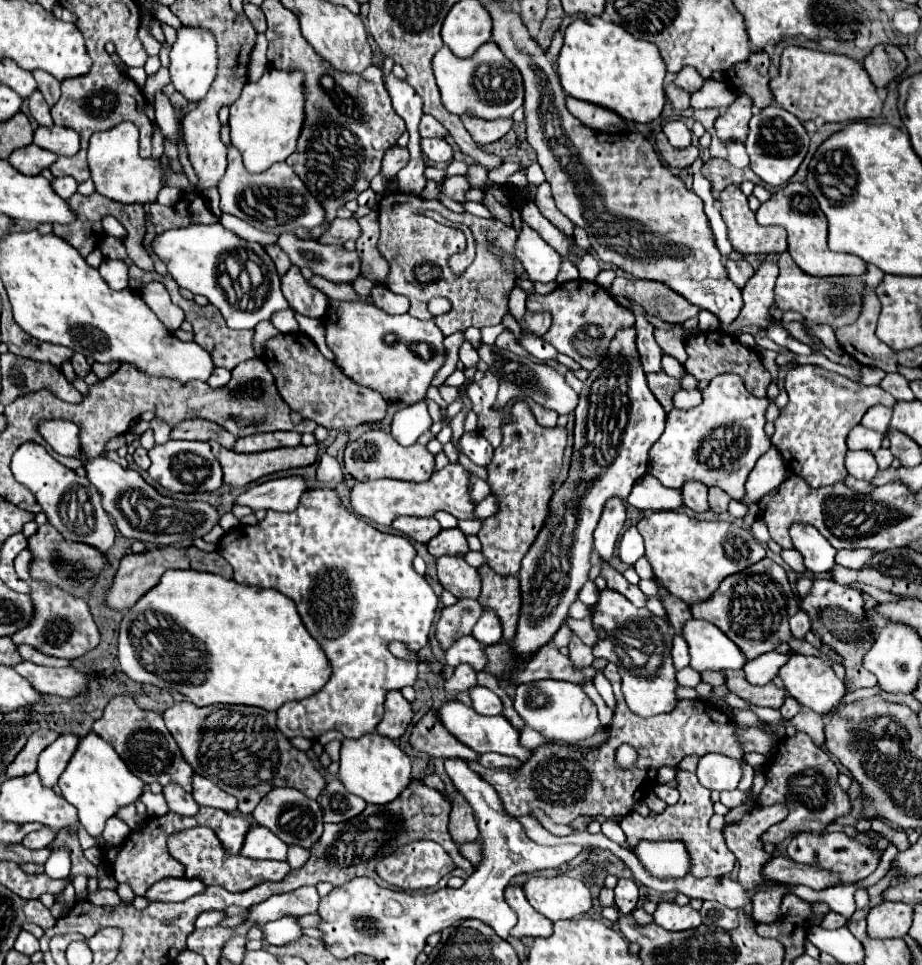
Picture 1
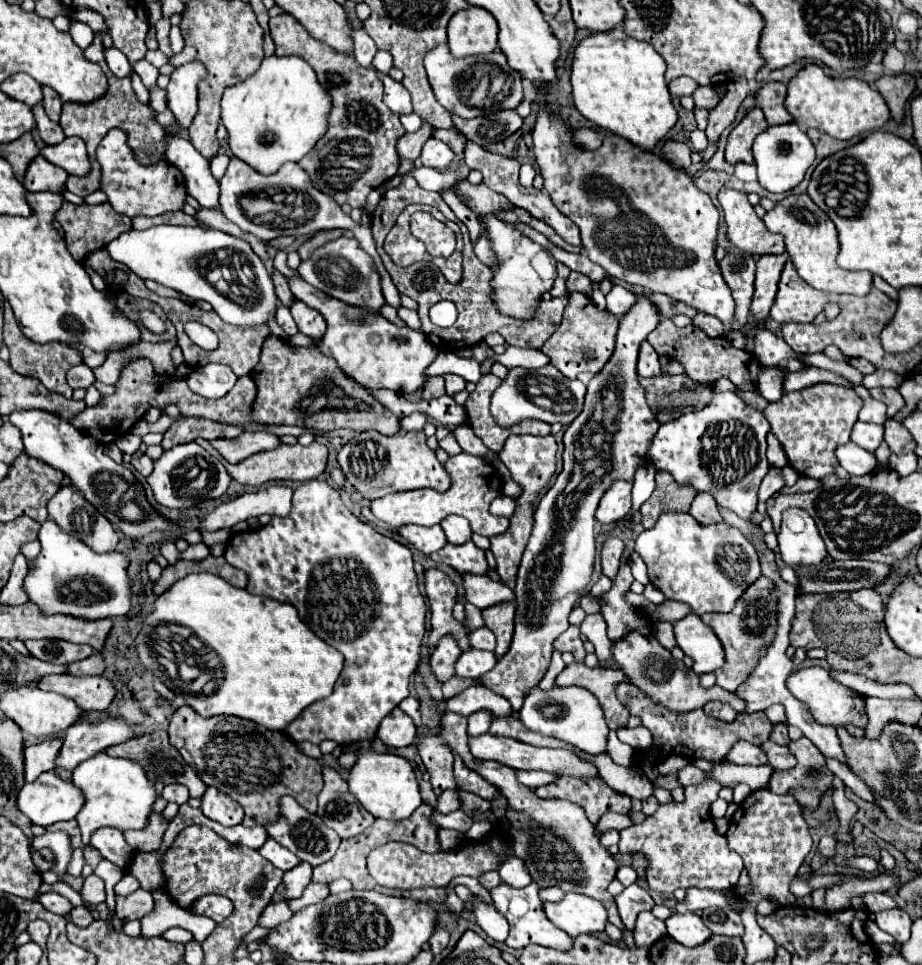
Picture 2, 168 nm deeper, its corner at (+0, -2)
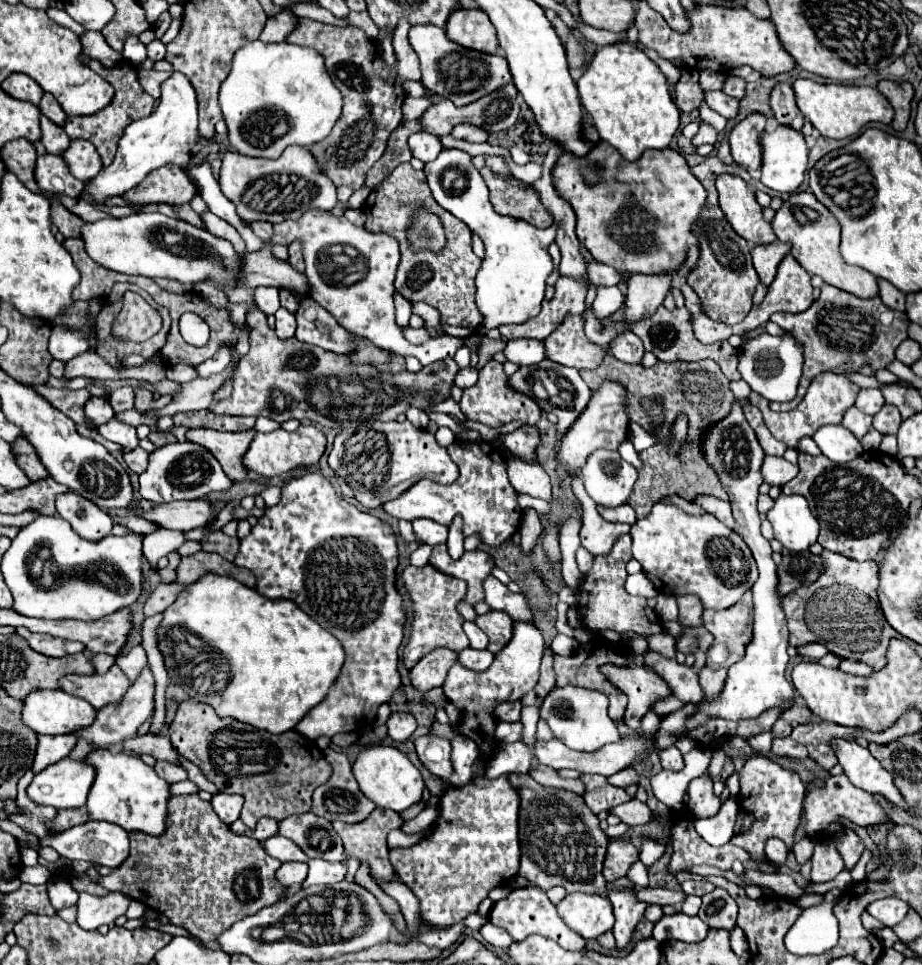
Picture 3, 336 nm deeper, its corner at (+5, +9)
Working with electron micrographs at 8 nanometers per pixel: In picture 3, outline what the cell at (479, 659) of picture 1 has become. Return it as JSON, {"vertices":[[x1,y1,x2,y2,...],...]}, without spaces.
{"vertices":[[465,648,459,654,459,662,475,672,483,672,491,666,491,662,495,660,495,656,489,650,473,650,473,648]]}

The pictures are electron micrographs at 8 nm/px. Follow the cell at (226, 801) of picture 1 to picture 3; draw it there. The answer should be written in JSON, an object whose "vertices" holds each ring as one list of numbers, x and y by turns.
{"vertices":[[215,794,213,796,213,800,211,800,211,804,213,804,213,810,217,812,217,816,227,824,227,826,231,826,237,818,239,818,239,814,241,814,241,806,243,806,243,798,241,796,229,796,229,794]]}

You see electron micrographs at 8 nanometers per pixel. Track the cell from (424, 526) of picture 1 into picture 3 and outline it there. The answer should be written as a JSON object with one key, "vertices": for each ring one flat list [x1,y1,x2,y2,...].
{"vertices":[[413,520,413,530,417,534,417,538,423,542,423,544,429,544,429,546,437,546,437,544,445,544,447,542,447,528,433,522,433,520]]}

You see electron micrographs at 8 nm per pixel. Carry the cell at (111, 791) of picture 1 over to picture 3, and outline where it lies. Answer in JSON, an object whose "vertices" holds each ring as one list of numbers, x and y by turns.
{"vertices":[[107,748,91,752,87,762,97,770,97,778,87,800,87,810,93,820,113,822,127,832,145,832,151,836,161,836,167,830,167,802,171,798,171,784,159,778,151,766,147,766,141,758,133,758,123,752,115,754]]}

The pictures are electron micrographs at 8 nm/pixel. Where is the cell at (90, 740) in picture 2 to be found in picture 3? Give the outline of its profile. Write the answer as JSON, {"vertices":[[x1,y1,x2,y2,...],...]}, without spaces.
{"vertices":[[145,666,137,676,137,680,133,682,133,686,129,688,129,694,125,694,125,702,121,702,121,706,105,706,105,710,97,712,97,722,93,722,89,730,81,730,81,734,77,736,85,736,85,740,103,748,115,744,121,746,127,738,133,738,137,734,137,728,153,714,153,708,155,708,155,678,151,668]]}

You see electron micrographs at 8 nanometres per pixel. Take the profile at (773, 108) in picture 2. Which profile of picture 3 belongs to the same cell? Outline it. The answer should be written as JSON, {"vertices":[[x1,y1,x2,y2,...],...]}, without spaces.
{"vertices":[[781,82,775,86,775,90,771,92,771,108,773,108,773,116,777,118,779,124,789,126,793,130,801,130,805,118,803,118,801,110,797,110,795,92,789,84]]}

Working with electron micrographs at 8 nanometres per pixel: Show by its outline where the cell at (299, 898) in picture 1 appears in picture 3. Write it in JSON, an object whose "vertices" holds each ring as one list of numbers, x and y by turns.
{"vertices":[[309,860,309,876,303,882,303,888,313,884,335,884,345,880,347,864,343,862,325,862,325,860]]}

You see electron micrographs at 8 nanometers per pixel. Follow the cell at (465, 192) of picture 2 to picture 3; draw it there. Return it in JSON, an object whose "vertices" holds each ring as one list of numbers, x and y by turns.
{"vertices":[[481,168,481,174,489,188,489,198,497,214,525,220,537,228,549,228,553,224,553,216,541,204,539,194,531,184,521,180,505,180,497,176,491,168]]}

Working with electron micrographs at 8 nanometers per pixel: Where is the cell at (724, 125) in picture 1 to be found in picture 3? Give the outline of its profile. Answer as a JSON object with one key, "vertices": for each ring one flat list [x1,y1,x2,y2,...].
{"vertices":[[751,114,745,120,741,120,733,132,731,132,731,154,733,160,739,166,759,170,763,148,761,148,761,134,765,132,765,116,763,114]]}

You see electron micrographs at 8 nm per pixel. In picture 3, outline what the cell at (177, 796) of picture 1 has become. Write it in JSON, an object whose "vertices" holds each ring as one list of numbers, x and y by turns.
{"vertices":[[155,762,155,772,161,776,161,778,165,778,167,782,171,782,171,784,175,784,175,782,181,782,181,780,187,780,187,774,185,774,185,770,181,770,181,766,173,766,173,764,169,764,169,762]]}

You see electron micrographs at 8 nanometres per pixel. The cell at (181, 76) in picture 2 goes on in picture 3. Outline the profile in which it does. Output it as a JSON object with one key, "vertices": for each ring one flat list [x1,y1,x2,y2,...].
{"vertices":[[173,72,173,76,167,82,163,82,163,86,161,86,161,100,159,100,159,106,155,108,155,112,149,118,135,120,123,132,123,136,117,144,117,154,115,154,113,164,107,166,105,170,101,170,99,176,89,180,89,184,85,184,85,188,83,188,83,192,89,194,95,200,95,204,101,206,101,204,105,204,107,198,123,196,125,192,135,188,139,182,143,182,147,178,147,174,151,174,153,170,157,170,161,166,175,164,175,166,185,168,191,158,191,150,199,140,201,140,201,136,197,130,195,90,181,72]]}

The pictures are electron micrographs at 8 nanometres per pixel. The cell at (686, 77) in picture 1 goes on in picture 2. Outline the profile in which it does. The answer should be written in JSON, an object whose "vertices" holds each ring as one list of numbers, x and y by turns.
{"vertices":[[702,85,694,91,692,97,696,101,696,107,706,107,706,109,714,109,718,105,718,101,720,101,712,87,702,87]]}

